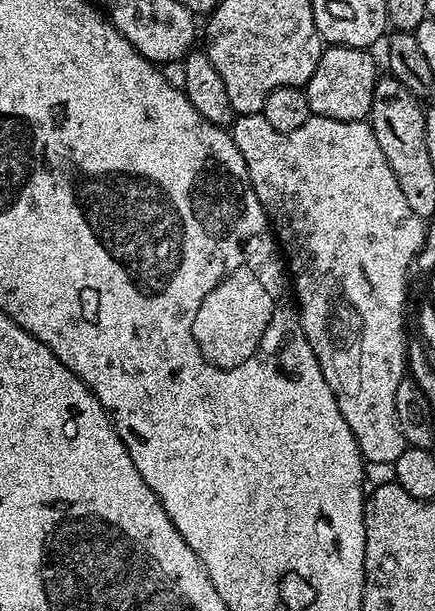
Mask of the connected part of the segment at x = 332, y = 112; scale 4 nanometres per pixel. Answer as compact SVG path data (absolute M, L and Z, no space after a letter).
M347 45L323 48L320 63L316 63L316 71L312 71L312 79L304 87L313 116L341 121L366 121L369 118L374 88L380 76L372 54L365 49L353 49Z

